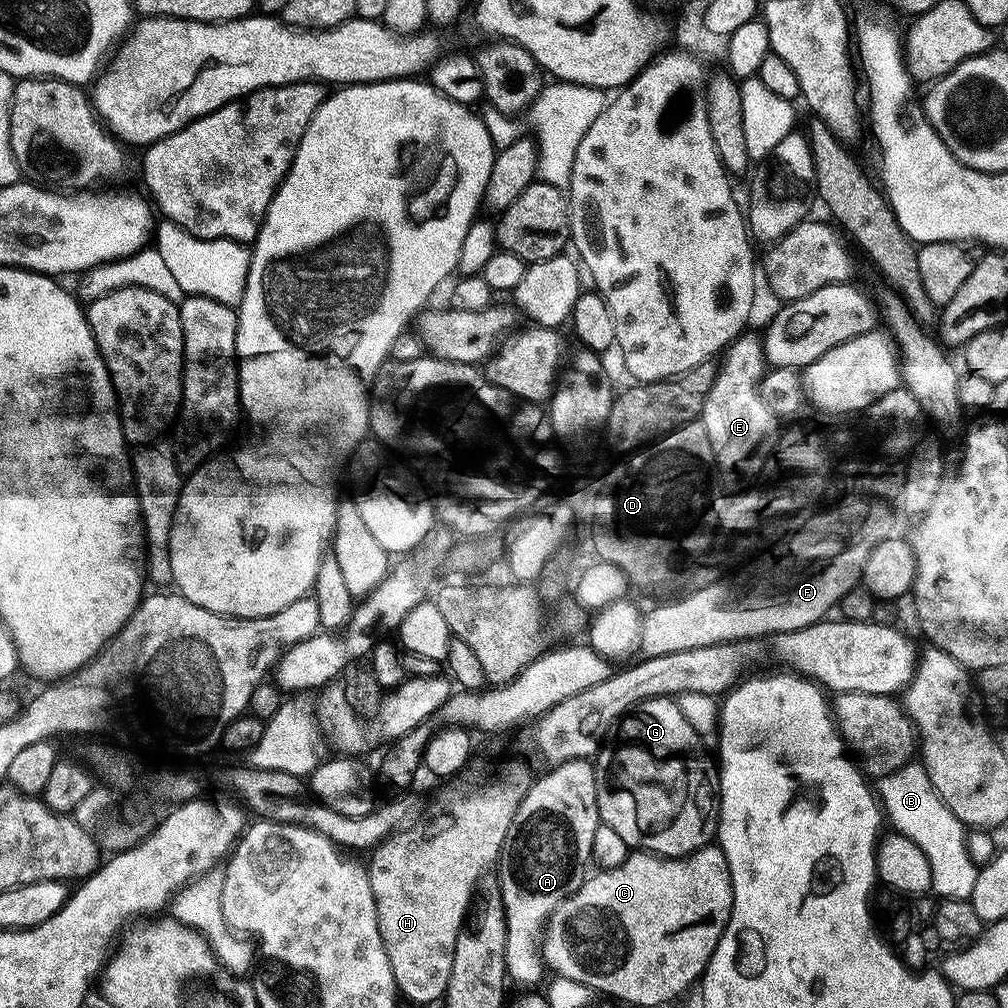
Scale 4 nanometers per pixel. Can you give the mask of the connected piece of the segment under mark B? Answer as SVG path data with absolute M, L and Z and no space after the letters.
M912 762L897 773L881 779L878 794L887 819L893 824L892 828L925 852L932 870L933 893L938 894L939 899L969 901L979 867L968 852L967 829L942 803L923 765Z

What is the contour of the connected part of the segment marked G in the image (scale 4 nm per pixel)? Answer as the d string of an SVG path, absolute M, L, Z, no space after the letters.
M672 698L642 702L620 721L618 736L619 732L620 741L613 748L605 747L598 756L596 801L603 827L609 828L628 850L663 856L665 860L681 860L709 847L718 836L718 812L713 807L718 800L714 791L714 764L704 757L700 749L702 737L690 726L679 703Z

